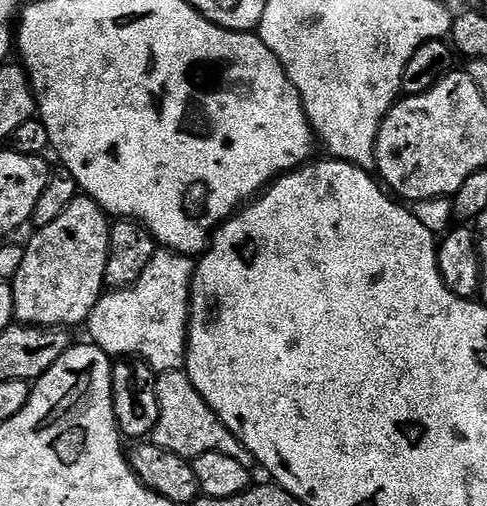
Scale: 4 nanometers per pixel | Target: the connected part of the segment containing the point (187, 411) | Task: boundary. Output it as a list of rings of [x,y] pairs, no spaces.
[[[184,371],[162,372],[157,376],[157,397],[159,398],[159,422],[155,422],[151,433],[152,443],[158,444],[163,450],[171,450],[171,454],[184,456],[186,460],[192,461],[199,454],[228,454],[240,462],[242,466],[252,469],[255,461],[253,455],[244,448],[231,430],[223,426],[221,419],[207,406],[207,402],[195,390]]]

